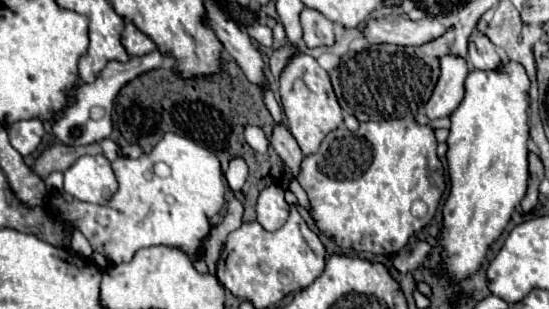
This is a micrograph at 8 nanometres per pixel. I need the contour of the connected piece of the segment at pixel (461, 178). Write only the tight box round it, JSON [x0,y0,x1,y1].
[443,62,529,280]

